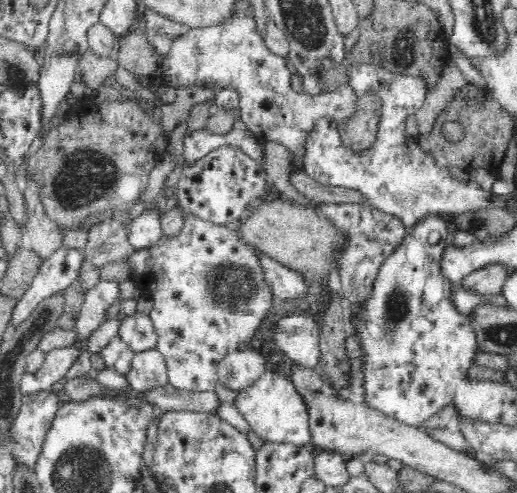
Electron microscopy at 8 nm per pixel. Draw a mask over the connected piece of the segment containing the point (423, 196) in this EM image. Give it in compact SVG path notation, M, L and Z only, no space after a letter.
M358 64L348 70L347 81L362 94L375 90L382 96L378 134L373 145L362 152L354 152L340 140L338 125L330 119L321 119L306 139L307 173L318 183L343 186L362 192L372 206L396 214L408 228L426 216L473 211L492 204L492 192L484 192L470 180L458 182L446 167L439 167L428 154L418 152L418 140L406 133L406 118L422 108L427 95L424 81L420 78L392 73L373 65Z

